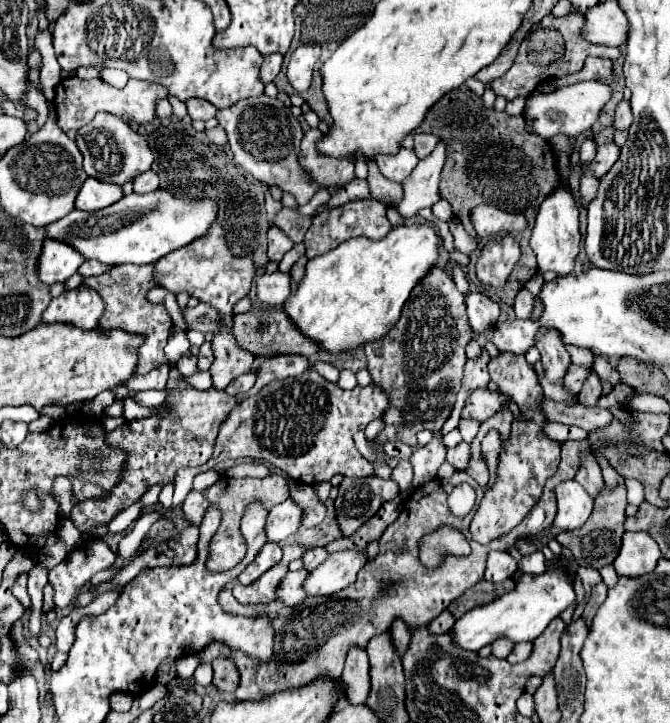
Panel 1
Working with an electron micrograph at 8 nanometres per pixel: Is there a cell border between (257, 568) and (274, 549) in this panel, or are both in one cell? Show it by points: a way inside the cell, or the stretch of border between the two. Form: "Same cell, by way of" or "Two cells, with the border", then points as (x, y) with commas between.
Same cell, by way of (265, 558)

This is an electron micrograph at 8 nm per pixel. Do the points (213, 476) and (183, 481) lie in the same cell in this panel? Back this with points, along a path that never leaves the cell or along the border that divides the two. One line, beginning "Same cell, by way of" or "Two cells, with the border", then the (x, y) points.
Two cells, with the border (194, 490), (194, 478), (196, 477), (196, 475), (207, 470)

